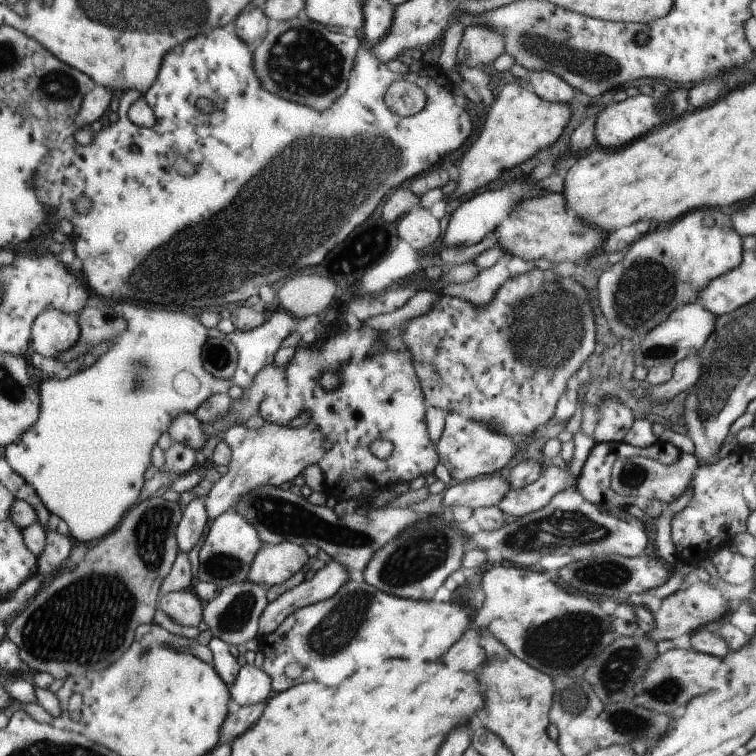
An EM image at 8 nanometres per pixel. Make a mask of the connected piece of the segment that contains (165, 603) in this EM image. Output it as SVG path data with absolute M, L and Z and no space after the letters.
M172 591L161 594L158 608L181 626L200 626L204 603L192 591Z

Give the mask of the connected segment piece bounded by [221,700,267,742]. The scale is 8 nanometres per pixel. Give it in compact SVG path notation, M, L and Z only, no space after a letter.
M231 700L227 706L229 713L222 724L223 741L233 742L249 728L252 728L260 720L266 703L267 701L264 700L264 702L258 702L254 706L238 706L236 702Z

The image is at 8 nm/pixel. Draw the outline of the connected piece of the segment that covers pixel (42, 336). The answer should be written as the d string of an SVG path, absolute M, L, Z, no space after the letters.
M50 309L42 312L34 320L30 345L43 357L57 357L60 352L74 348L78 338L80 338L78 322L69 314Z

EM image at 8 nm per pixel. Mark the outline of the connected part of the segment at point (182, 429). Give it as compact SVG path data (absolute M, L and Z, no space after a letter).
M190 412L178 414L172 420L172 424L168 428L168 434L173 442L186 444L194 450L204 448L209 443L209 436L206 436L206 432L202 430L202 423Z

